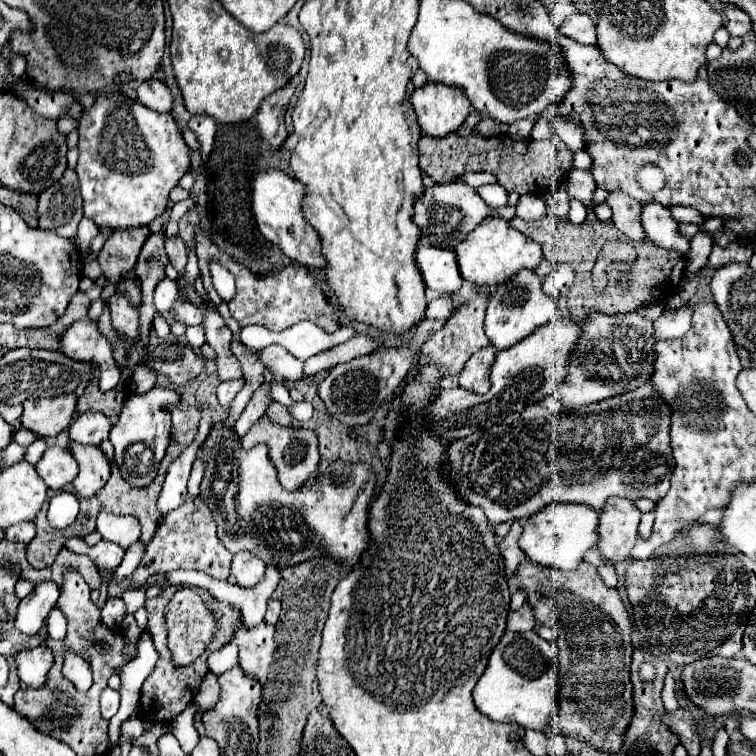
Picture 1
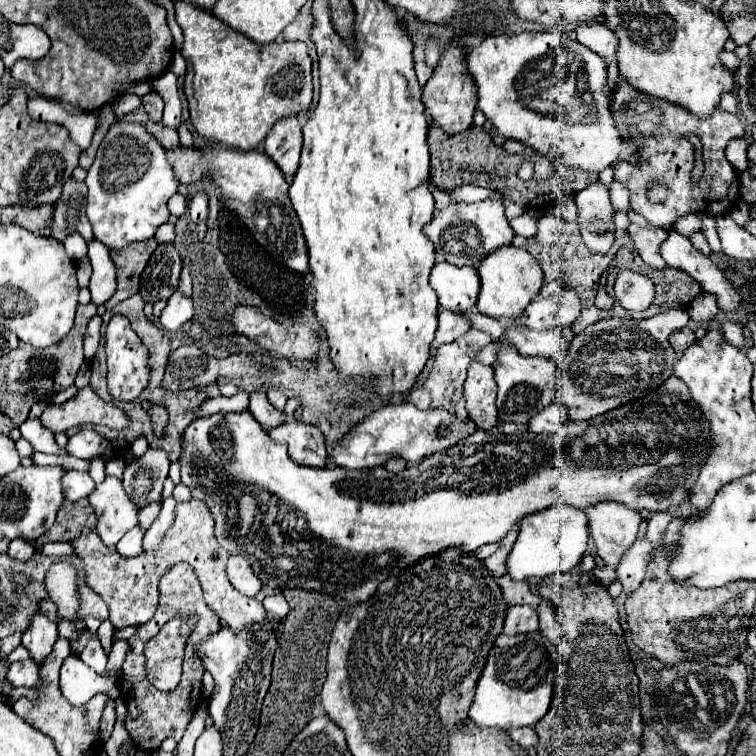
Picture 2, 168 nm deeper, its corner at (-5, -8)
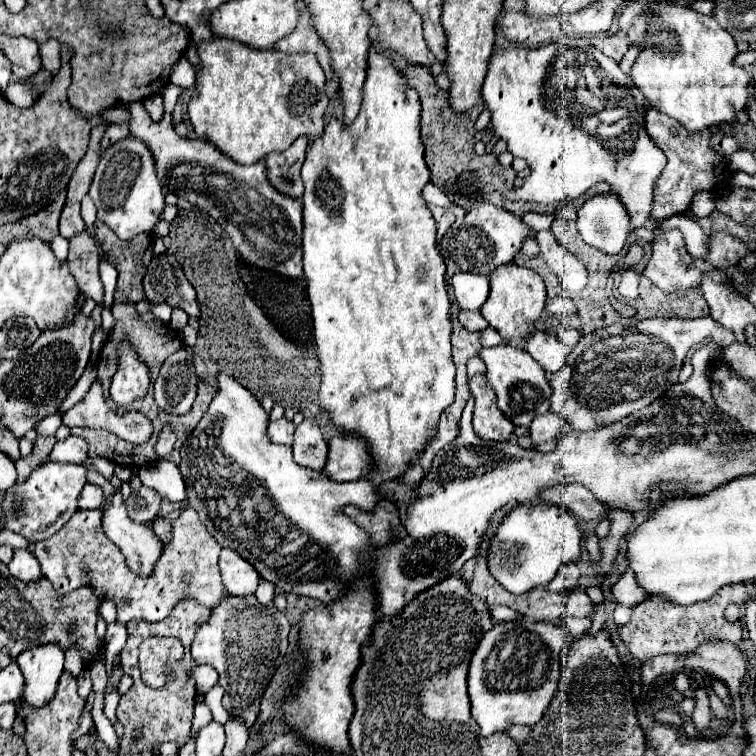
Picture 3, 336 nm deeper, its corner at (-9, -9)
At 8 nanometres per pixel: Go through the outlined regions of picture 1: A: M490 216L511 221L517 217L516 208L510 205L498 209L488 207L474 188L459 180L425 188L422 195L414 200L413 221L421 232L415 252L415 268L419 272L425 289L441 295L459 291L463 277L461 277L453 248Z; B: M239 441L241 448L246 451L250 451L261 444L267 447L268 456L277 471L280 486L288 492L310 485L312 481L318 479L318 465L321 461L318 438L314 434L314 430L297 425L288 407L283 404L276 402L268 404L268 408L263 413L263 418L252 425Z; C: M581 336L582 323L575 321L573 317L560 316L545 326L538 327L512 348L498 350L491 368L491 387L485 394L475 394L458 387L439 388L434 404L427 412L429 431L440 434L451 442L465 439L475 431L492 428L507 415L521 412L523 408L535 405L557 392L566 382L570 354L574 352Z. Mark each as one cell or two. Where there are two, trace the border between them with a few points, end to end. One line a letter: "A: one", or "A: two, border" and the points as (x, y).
A: two, border (419, 244), (436, 246), (452, 249)
B: two, border (263, 418), (266, 417), (281, 426), (296, 424)
C: one

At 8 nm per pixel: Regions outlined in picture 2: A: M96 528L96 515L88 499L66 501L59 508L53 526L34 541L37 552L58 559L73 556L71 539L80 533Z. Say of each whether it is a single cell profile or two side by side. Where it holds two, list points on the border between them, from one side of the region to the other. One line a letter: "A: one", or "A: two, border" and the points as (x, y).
A: two, border (68, 542), (66, 540), (54, 540), (46, 542), (37, 549)

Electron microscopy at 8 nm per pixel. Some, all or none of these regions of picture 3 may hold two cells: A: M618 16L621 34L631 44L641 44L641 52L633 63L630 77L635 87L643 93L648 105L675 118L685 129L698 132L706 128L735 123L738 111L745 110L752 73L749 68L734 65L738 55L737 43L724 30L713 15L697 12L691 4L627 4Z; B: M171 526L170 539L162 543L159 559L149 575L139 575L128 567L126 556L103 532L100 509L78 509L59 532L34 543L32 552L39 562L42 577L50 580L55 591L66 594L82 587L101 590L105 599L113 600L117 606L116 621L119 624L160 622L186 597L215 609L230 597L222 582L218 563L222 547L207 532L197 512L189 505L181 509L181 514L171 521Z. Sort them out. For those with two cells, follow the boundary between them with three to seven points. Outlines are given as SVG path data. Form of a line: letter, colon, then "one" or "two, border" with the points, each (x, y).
A: one
B: one

